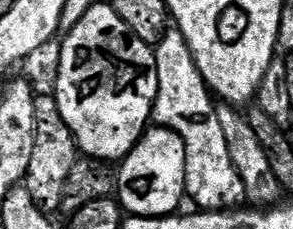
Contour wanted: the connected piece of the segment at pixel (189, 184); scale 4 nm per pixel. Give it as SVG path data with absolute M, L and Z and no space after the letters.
M176 28L166 29L155 53L159 68L159 96L153 105L158 127L175 132L185 145L185 192L201 212L236 210L246 201L244 182L233 169L222 125L215 116L215 98L193 59L191 48Z

